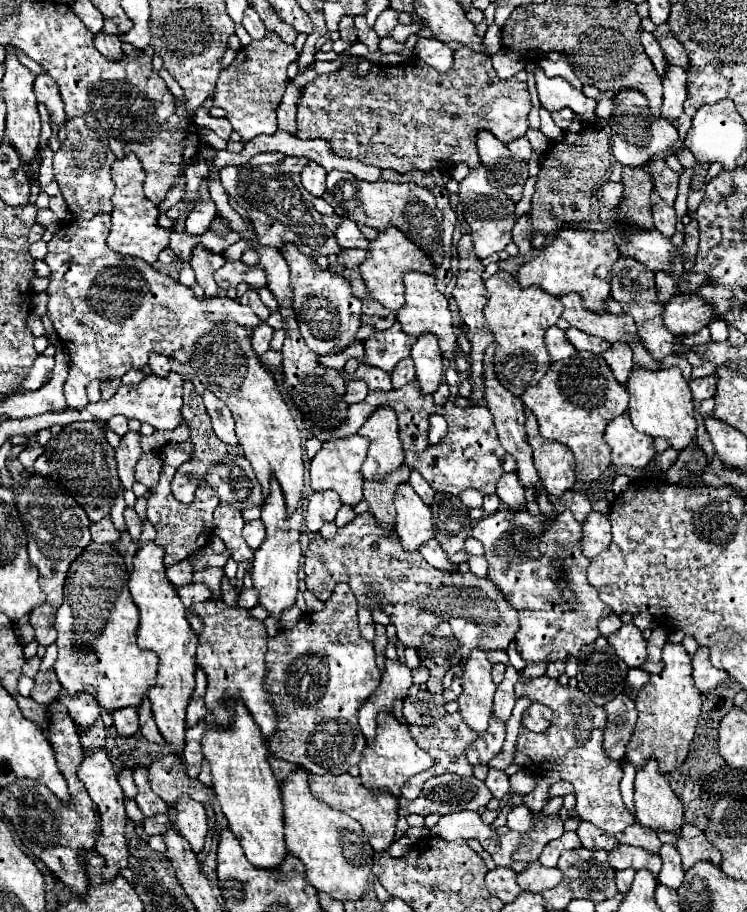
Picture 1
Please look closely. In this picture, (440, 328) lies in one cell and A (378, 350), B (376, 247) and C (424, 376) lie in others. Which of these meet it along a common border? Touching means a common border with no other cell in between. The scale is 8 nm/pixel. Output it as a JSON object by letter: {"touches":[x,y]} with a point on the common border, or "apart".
{"A":{"touches":[404,331]},"B":{"touches":[404,285]},"C":{"touches":[438,344]}}

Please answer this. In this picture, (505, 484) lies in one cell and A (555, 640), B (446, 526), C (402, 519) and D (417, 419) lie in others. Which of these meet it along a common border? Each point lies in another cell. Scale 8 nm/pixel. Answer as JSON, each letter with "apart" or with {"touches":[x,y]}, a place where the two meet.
{"A":{"touches":[513,510]},"B":"apart","C":"apart","D":{"touches":[501,477]}}

